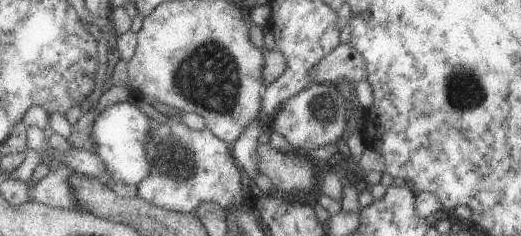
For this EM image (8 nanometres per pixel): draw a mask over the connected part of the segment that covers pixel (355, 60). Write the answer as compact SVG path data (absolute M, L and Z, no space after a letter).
M352 43L336 47L312 67L312 79L318 84L335 83L339 78L354 82L366 80L366 63Z

